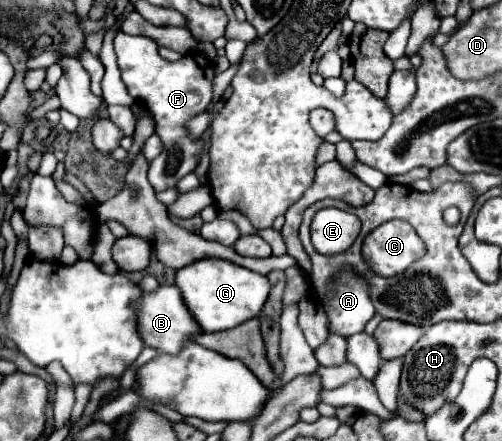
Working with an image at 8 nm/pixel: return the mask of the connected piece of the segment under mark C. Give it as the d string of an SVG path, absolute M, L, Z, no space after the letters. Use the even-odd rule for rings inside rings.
M400 219L390 220L372 230L362 246L364 260L380 276L398 276L424 256L424 242L412 226Z

